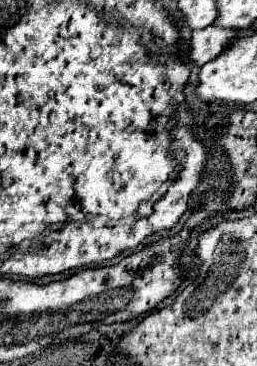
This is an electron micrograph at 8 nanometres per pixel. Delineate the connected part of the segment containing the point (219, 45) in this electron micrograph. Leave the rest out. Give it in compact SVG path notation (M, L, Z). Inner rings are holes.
M208 26L202 30L194 30L192 38L190 38L190 62L202 66L210 60L214 60L222 48L232 40L236 30L224 30L224 28L216 28L216 26Z

